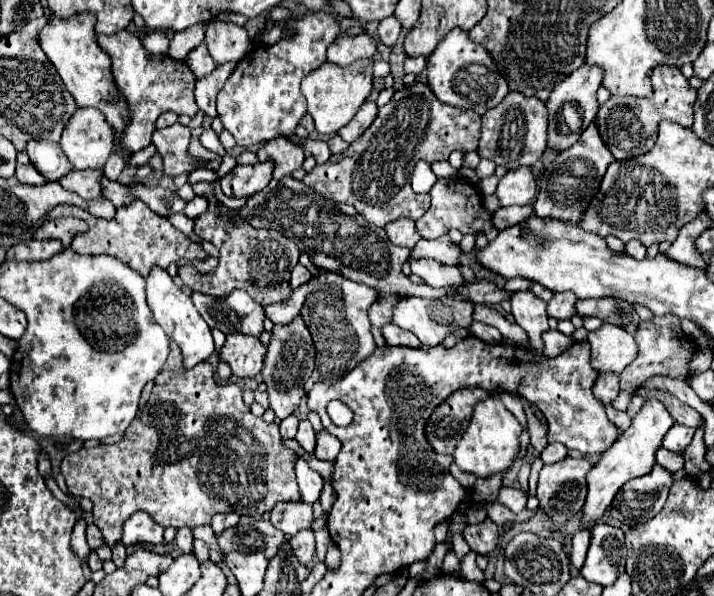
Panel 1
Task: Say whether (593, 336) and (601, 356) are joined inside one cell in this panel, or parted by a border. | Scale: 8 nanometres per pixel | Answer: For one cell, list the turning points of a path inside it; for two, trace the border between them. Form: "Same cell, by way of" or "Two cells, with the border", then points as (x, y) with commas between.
Same cell, by way of (603, 345)

